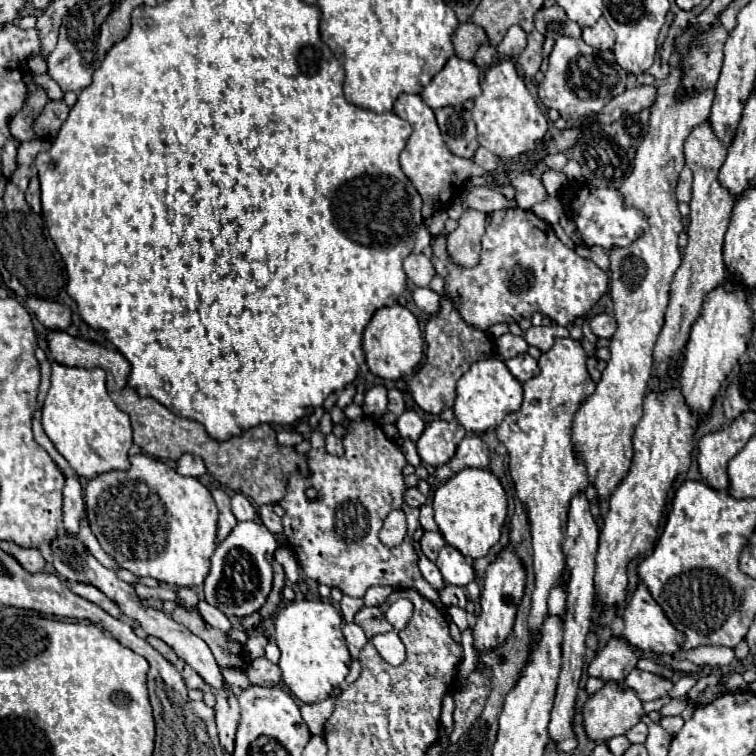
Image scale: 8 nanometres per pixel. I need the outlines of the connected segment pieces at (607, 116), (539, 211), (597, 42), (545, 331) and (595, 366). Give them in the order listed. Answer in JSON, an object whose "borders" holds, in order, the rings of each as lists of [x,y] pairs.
{"borders":[[[[643,85],[629,87],[629,89],[625,89],[625,93],[611,99],[607,103],[607,107],[603,107],[603,111],[599,113],[599,121],[607,123],[607,121],[619,119],[625,113],[627,115],[639,113],[641,109],[651,107],[651,103],[655,101],[655,93],[657,93],[655,87],[643,87]]],[[[547,197],[545,201],[533,205],[531,213],[535,213],[543,221],[555,225],[555,223],[559,223],[559,219],[563,217],[565,211],[563,211],[563,205],[561,205],[561,201],[557,197]]],[[[600,17],[593,27],[585,27],[583,29],[583,41],[587,45],[595,47],[595,49],[607,51],[607,49],[613,49],[613,45],[615,45],[615,33],[607,25],[607,21],[603,17]]],[[[549,325],[549,327],[531,327],[525,333],[525,341],[533,347],[537,347],[541,353],[547,353],[553,343],[561,337],[569,337],[569,329],[561,325]]],[[[597,357],[587,359],[587,371],[589,371],[589,375],[591,375],[591,379],[593,379],[595,383],[599,383],[603,369],[605,369],[605,361],[601,361],[601,359],[597,359]]]]}

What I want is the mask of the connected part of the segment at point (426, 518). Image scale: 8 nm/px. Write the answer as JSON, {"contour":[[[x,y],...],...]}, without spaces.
{"contour":[[[423,505],[423,507],[421,507],[421,517],[419,517],[419,521],[421,521],[423,531],[439,531],[439,527],[437,527],[437,523],[435,523],[435,519],[433,519],[433,507],[431,507],[431,505]]]}

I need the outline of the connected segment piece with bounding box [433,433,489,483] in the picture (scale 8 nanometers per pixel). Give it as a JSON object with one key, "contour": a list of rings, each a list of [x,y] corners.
{"contour":[[[473,433],[473,435],[467,435],[459,443],[459,447],[455,451],[455,457],[449,463],[437,467],[433,475],[441,483],[445,483],[449,477],[453,477],[463,467],[481,467],[481,469],[485,469],[487,465],[489,465],[489,451],[487,451],[485,443],[479,439],[479,435]]]}

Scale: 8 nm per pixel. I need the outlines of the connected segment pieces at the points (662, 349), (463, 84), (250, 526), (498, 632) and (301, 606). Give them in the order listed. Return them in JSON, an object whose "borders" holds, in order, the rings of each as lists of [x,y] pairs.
{"borders":[[[[709,121],[699,123],[691,129],[689,137],[685,139],[685,163],[693,171],[693,199],[689,203],[691,215],[689,215],[689,243],[683,253],[683,263],[677,269],[673,283],[671,283],[671,297],[669,307],[665,313],[665,325],[661,329],[661,335],[655,345],[655,369],[653,379],[649,381],[651,389],[663,389],[671,383],[665,379],[665,371],[671,367],[669,357],[679,355],[685,349],[687,343],[687,331],[691,329],[691,323],[699,317],[699,303],[703,303],[703,295],[719,283],[725,275],[725,261],[723,261],[723,237],[729,227],[731,209],[735,205],[735,197],[727,187],[723,187],[717,181],[719,167],[723,165],[723,159],[727,155],[727,145],[713,133]]],[[[451,57],[447,65],[423,87],[421,99],[431,109],[455,107],[481,95],[481,73],[473,61]]],[[[237,523],[227,539],[217,545],[211,557],[211,571],[205,579],[205,601],[229,617],[243,617],[259,611],[271,593],[271,559],[275,549],[277,541],[263,523]]],[[[503,549],[497,555],[497,559],[487,567],[487,577],[481,591],[481,613],[473,627],[473,645],[477,653],[487,653],[509,637],[509,633],[513,631],[517,605],[521,603],[523,597],[523,587],[525,587],[525,571],[521,561],[515,557],[513,551]]],[[[301,599],[291,601],[279,609],[275,617],[275,643],[281,651],[279,667],[283,683],[303,703],[315,703],[327,699],[335,685],[339,685],[347,673],[351,655],[341,631],[343,619],[333,603],[325,599]]]]}

